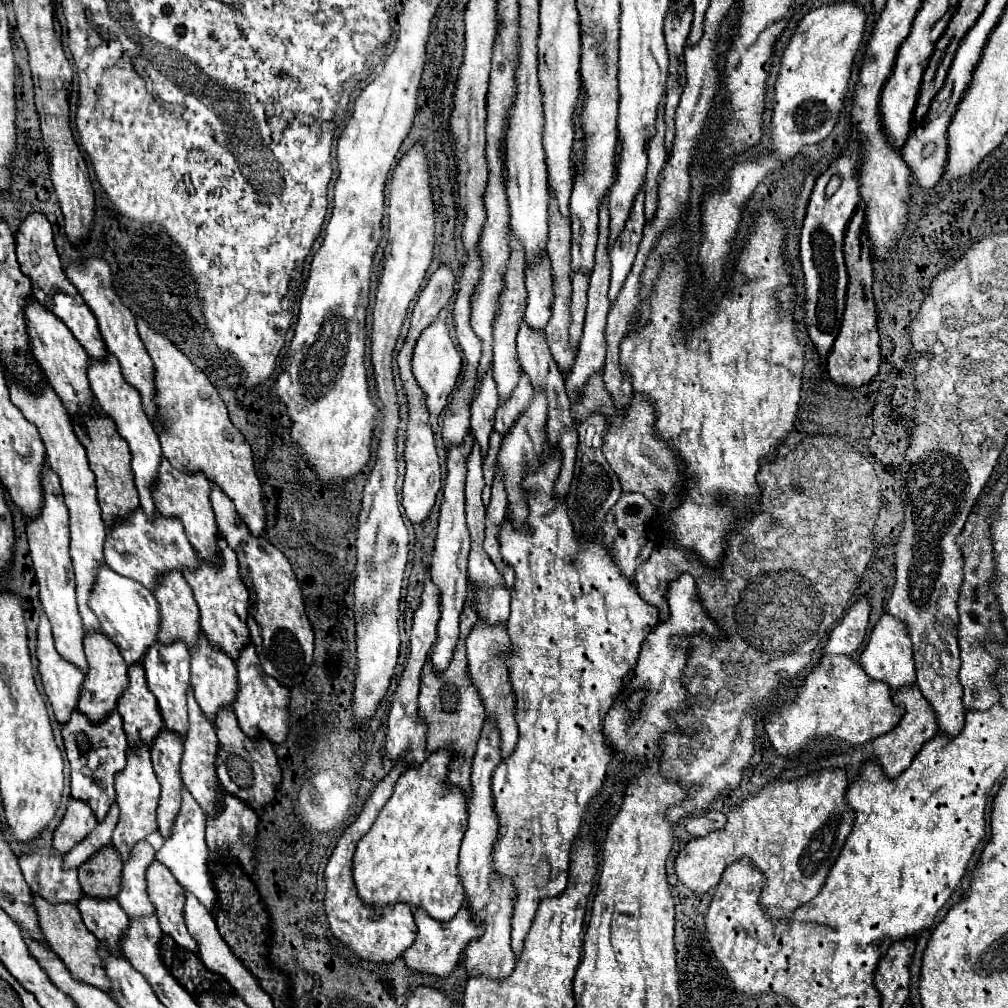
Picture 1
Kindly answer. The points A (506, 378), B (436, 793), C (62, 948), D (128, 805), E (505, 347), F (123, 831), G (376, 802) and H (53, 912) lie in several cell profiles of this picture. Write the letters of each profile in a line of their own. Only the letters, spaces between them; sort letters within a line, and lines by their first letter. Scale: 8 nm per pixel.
A E
B
C H
D F
G

